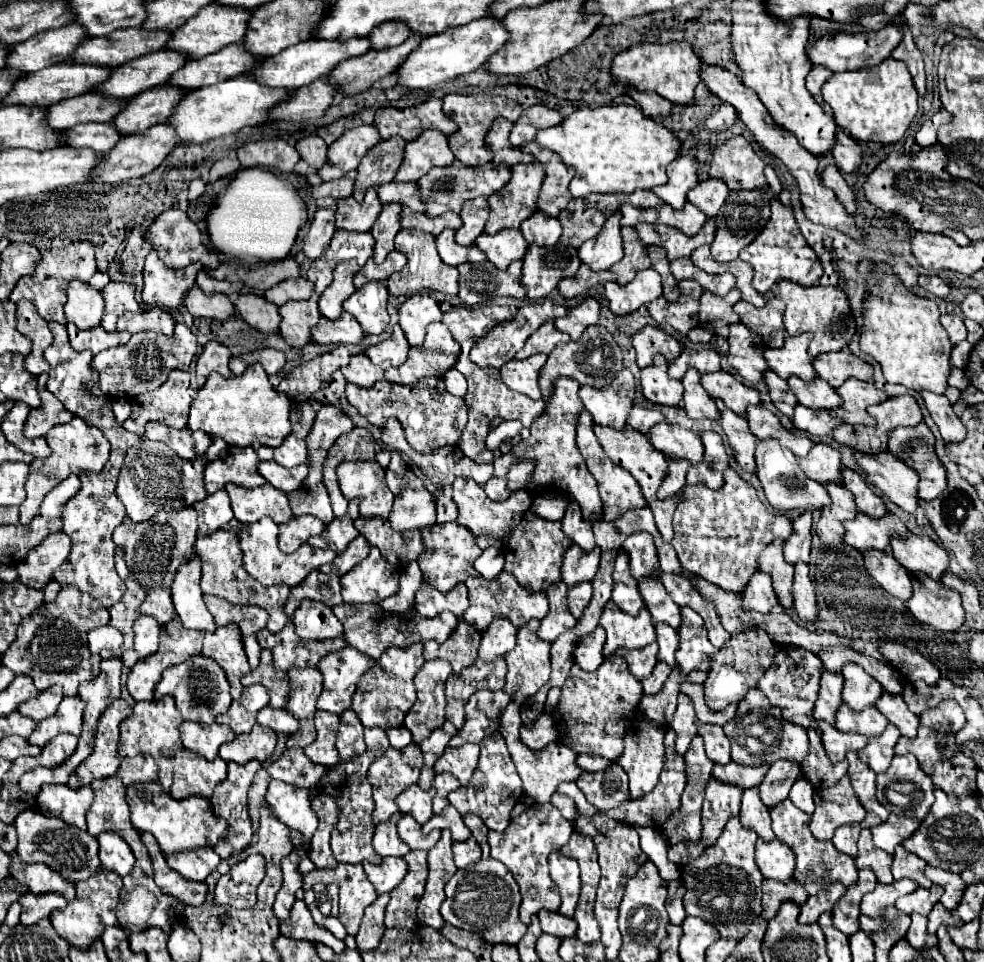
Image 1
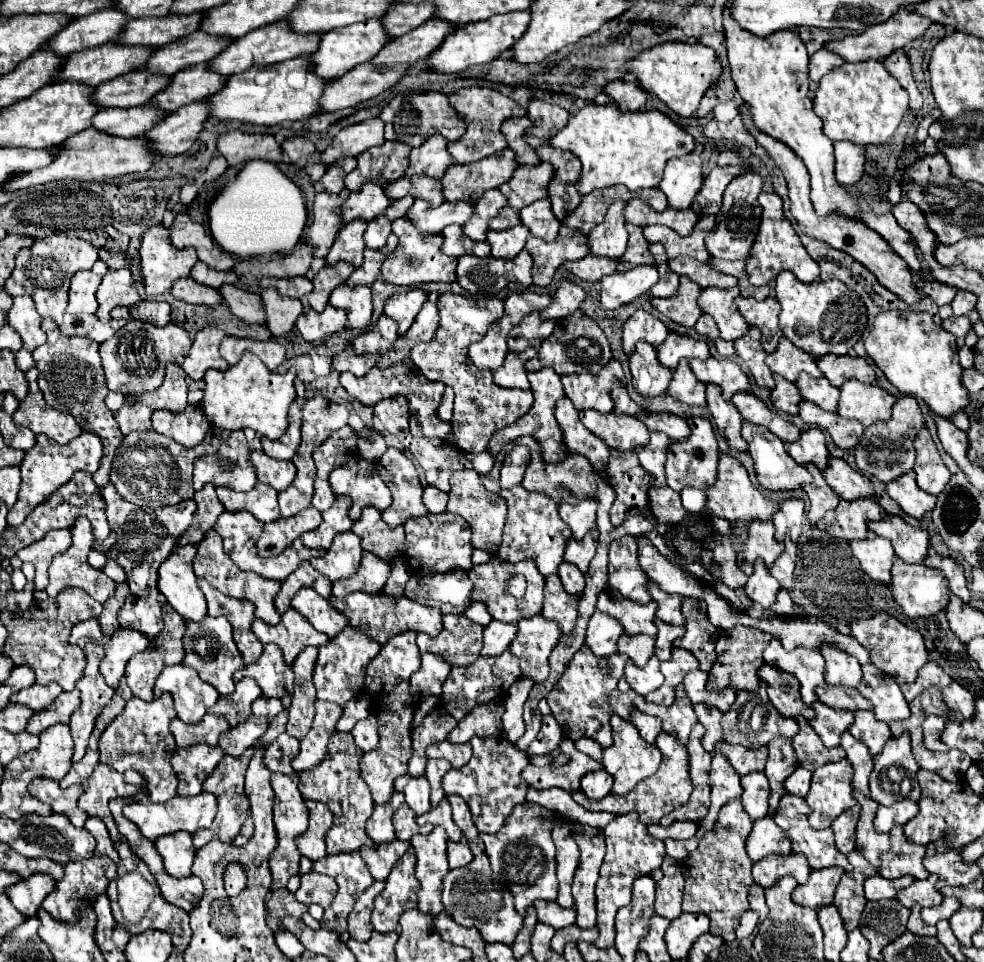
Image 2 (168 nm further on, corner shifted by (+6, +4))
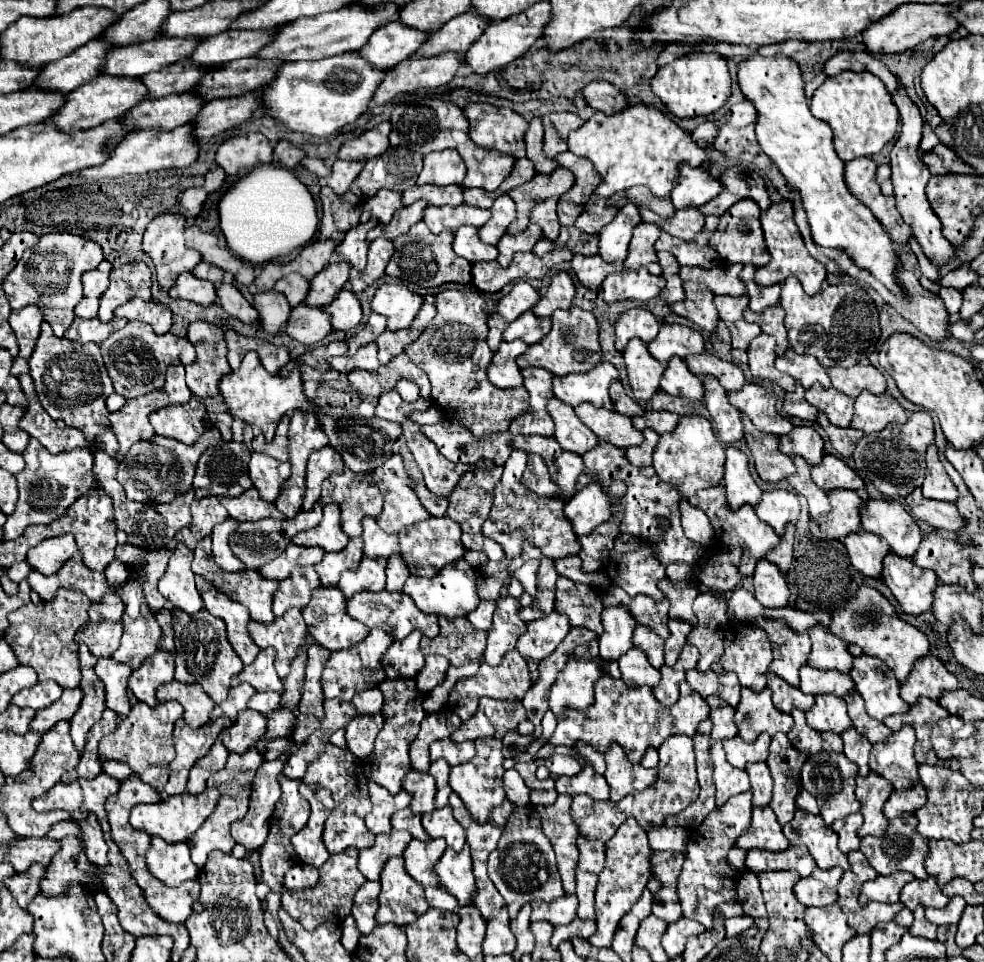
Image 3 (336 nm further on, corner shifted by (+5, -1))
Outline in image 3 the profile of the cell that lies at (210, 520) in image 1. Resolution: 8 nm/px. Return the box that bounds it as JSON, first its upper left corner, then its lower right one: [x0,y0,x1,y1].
[175,497,229,549]

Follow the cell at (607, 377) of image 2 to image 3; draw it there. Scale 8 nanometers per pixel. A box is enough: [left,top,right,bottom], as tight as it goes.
[553,363,619,407]

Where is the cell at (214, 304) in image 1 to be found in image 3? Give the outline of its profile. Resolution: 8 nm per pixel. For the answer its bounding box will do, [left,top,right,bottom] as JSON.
[169,273,217,305]

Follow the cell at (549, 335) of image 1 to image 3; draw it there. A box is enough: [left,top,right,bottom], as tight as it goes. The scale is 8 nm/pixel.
[503,311,551,345]

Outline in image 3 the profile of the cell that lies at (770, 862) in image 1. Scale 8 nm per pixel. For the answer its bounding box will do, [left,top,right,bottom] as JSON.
[735,805,789,851]

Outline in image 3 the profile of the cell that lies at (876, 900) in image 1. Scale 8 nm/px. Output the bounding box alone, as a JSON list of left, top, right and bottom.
[859,873,915,903]

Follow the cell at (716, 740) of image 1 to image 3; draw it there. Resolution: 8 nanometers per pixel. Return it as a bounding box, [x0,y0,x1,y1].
[707,695,737,743]

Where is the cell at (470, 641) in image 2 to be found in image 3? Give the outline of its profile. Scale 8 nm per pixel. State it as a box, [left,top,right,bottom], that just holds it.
[421,617,487,667]

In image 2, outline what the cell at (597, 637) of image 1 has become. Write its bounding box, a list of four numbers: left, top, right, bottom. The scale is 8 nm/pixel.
[586,612,622,658]

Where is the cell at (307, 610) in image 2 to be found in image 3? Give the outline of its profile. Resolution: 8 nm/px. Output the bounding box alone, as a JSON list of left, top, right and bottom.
[301,587,369,651]

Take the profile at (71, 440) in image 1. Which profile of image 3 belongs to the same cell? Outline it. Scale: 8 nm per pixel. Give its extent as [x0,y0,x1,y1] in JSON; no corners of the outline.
[3,439,93,539]

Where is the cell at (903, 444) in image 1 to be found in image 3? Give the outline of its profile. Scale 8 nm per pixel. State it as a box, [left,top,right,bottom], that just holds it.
[921,445,959,501]

